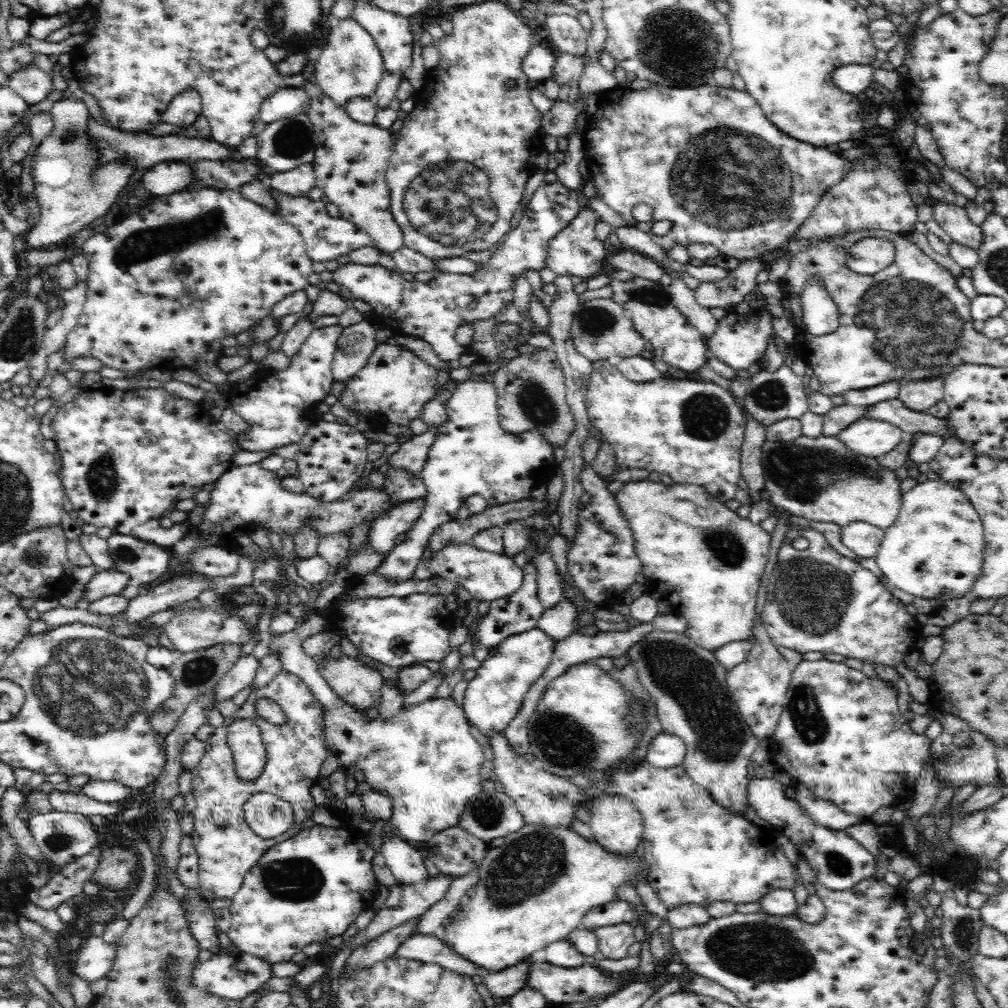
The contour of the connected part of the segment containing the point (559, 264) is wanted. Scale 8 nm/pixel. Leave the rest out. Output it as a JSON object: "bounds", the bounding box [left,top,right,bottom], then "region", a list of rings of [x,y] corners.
{"bounds":[546,202,605,281],"region":[[[583,202],[580,214],[548,243],[546,267],[558,276],[577,276],[584,281],[601,274],[605,270],[605,254],[603,242],[594,235],[594,225],[598,220],[594,211]]]}

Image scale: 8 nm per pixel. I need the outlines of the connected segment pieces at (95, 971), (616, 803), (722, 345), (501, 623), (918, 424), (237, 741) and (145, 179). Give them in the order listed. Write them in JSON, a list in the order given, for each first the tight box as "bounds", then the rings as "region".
[{"bounds":[74,936,118,984],"region":[[[101,936],[87,937],[75,953],[74,972],[88,980],[89,984],[106,977],[114,964],[116,948],[118,942],[106,942]]]},{"bounds":[590,793,643,853],"region":[[[603,793],[590,805],[590,832],[611,853],[629,853],[638,849],[643,834],[643,819],[632,800],[620,794]]]},{"bounds":[705,291,775,370],"region":[[[749,291],[744,300],[740,300],[727,310],[726,316],[717,322],[715,333],[705,339],[707,353],[734,370],[746,370],[750,364],[763,358],[770,340],[775,336],[772,325],[775,310],[754,291]]]},{"bounds":[478,559,545,648],"region":[[[527,559],[524,564],[524,579],[522,586],[512,595],[490,601],[487,614],[481,616],[478,625],[479,644],[486,648],[498,646],[508,636],[526,632],[537,626],[545,608],[541,605],[537,595],[538,569],[534,567],[532,559]]]},{"bounds":[867,400,950,437],"region":[[[888,400],[868,408],[867,418],[893,424],[903,433],[927,432],[945,437],[950,432],[949,420],[911,410],[902,400]]]},{"bounds":[227,718,266,780],"region":[[[246,718],[235,720],[228,727],[227,741],[235,759],[237,774],[243,780],[254,780],[266,764],[266,750],[259,728]]]},{"bounds":[139,161,191,197],"region":[[[164,161],[145,169],[139,184],[148,193],[156,197],[179,192],[191,181],[191,172],[187,164],[177,161]]]}]

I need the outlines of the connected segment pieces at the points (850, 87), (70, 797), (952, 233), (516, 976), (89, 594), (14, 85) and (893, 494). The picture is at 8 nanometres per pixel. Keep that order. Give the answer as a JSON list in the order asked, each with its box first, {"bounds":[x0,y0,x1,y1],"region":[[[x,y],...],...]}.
[{"bounds":[832,64,874,97],"region":[[[847,64],[832,72],[832,82],[844,94],[863,97],[873,81],[874,68],[871,65]]]},{"bounds":[49,790,120,817],"region":[[[54,790],[49,794],[50,803],[54,811],[62,813],[80,814],[84,817],[87,815],[108,816],[120,811],[118,804],[102,804],[87,798],[85,795],[72,794],[69,791],[59,792]]]},{"bounds":[925,197,981,250],"region":[[[928,197],[925,205],[931,208],[931,222],[936,223],[952,242],[976,250],[981,243],[981,228],[967,216],[964,207],[949,201]]]},{"bounds":[481,961,531,1003],"region":[[[522,961],[511,967],[506,967],[500,971],[490,971],[485,973],[481,978],[481,984],[486,986],[490,996],[497,1003],[504,998],[510,998],[522,988],[525,988],[525,980],[528,965],[531,962]]]},{"bounds":[81,568,131,605],"region":[[[113,568],[99,570],[90,579],[81,604],[86,605],[108,595],[120,595],[130,582],[131,576],[128,573],[121,573]]]},{"bounds":[6,61,53,106],"region":[[[30,61],[28,66],[12,72],[8,75],[6,84],[21,96],[28,106],[33,106],[42,102],[53,90],[50,75],[43,72],[34,61]]]},{"bounds":[761,435,902,529],"region":[[[802,435],[790,442],[766,439],[761,451],[765,489],[770,493],[770,503],[775,509],[811,521],[836,523],[840,527],[861,520],[885,529],[894,522],[902,496],[899,493],[899,482],[891,470],[884,470],[878,464],[876,458],[860,456],[848,450],[836,437],[826,436],[806,438]]]}]

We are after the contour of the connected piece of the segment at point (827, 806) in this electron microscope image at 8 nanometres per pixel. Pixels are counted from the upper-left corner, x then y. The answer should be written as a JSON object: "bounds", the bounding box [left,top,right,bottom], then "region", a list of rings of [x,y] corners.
{"bounds":[795,786,863,830],"region":[[[804,786],[798,788],[798,794],[795,798],[805,809],[805,812],[817,823],[826,828],[836,830],[846,830],[863,822],[863,819],[844,813],[836,804],[823,799],[818,799],[812,795],[812,792]]]}

